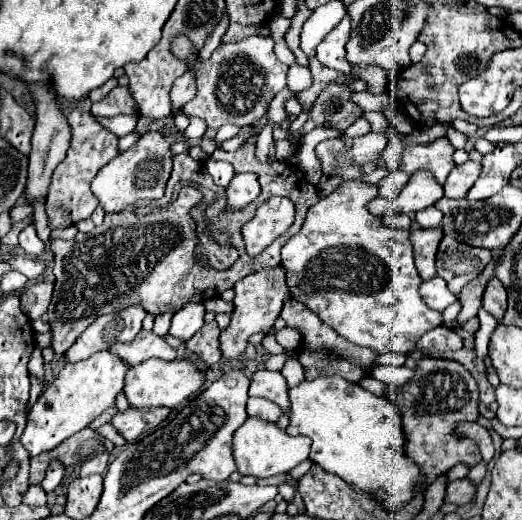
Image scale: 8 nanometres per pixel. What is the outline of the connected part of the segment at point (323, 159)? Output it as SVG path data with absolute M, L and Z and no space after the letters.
M369 132L357 138L341 134L337 138L323 140L315 150L323 174L327 174L329 178L337 176L343 180L357 180L359 176L363 176L363 164L377 162L385 146L387 138L383 134Z

